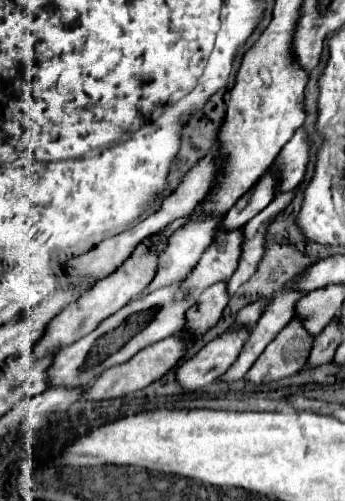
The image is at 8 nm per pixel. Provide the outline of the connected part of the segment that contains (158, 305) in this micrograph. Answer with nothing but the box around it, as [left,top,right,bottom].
[48,284,194,388]

